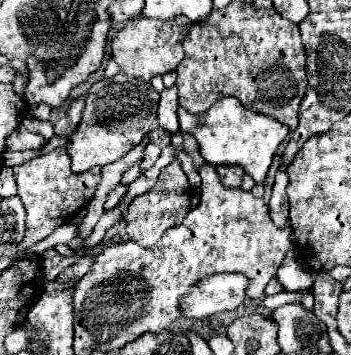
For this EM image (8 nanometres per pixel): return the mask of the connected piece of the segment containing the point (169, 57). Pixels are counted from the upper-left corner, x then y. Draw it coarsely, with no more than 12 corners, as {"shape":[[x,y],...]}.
{"shape":[[137,18],[111,56],[133,78],[175,70],[191,20]]}

